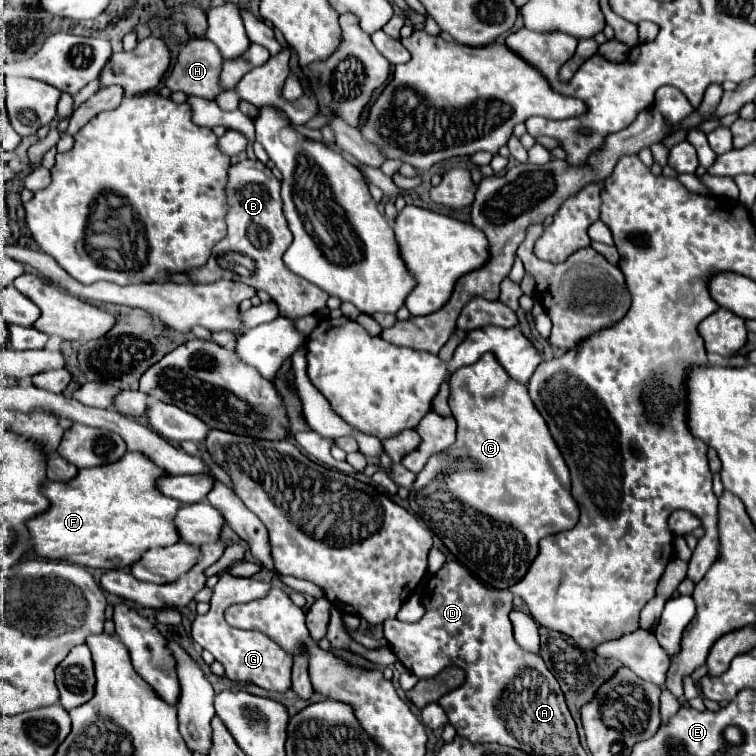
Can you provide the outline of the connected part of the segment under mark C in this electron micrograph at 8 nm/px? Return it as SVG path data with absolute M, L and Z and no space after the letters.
M483 354L479 362L459 368L451 374L449 384L449 408L457 420L457 440L451 448L433 454L417 474L409 492L409 510L423 518L431 532L437 534L477 578L493 588L509 588L525 576L537 556L537 542L541 538L577 524L579 508L571 496L569 470L543 416L529 398L527 386L507 376L495 354Z

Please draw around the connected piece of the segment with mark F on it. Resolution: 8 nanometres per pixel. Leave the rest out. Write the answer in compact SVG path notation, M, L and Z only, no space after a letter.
M127 452L113 464L81 468L77 476L69 482L45 480L41 494L49 500L49 508L25 522L29 530L29 546L39 558L45 560L61 560L83 568L117 570L117 568L129 568L149 548L175 544L179 536L171 518L181 504L175 502L173 498L165 498L155 490L155 480L163 474L165 472L159 470L151 460L147 460L147 456L139 452Z

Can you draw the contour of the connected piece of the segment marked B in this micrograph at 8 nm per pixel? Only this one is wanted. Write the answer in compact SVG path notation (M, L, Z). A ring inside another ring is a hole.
M249 158L249 160L241 160L237 164L231 164L229 172L227 172L227 206L229 206L229 212L225 216L227 236L223 238L223 242L215 244L213 254L205 266L193 268L185 274L191 284L211 284L215 280L237 280L247 286L253 286L255 290L265 290L271 296L271 300L279 306L281 316L295 320L295 318L301 318L307 314L315 314L319 308L325 306L329 296L319 286L315 286L315 284L307 282L305 278L299 278L297 274L287 270L287 266L283 264L283 254L291 244L291 230L289 230L287 218L283 216L283 200L281 200L279 188L281 188L281 182L271 174L271 170L263 162Z

